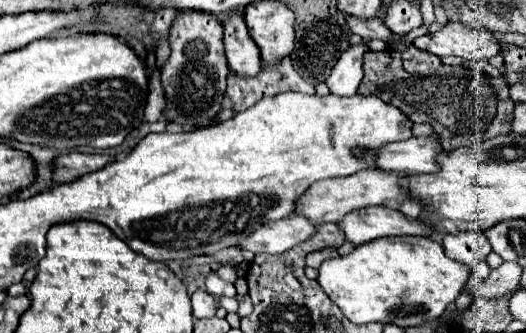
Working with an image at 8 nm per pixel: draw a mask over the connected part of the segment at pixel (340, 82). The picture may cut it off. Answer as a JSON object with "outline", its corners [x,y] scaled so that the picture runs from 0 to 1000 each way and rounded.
{"outline":[[[698,132],[667,138],[656,162],[648,162],[648,174],[641,180],[629,222],[618,240],[629,282],[671,288],[679,276],[679,258],[690,234],[690,210],[686,210],[690,156],[698,156]]]}

